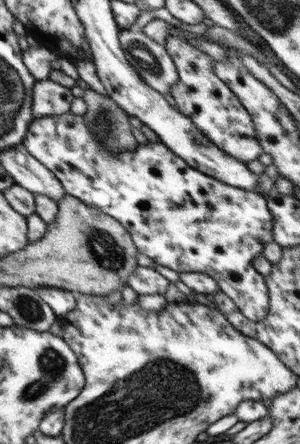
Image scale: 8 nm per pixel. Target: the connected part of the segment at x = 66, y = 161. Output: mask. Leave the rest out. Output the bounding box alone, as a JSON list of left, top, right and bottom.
[22,112,274,322]

